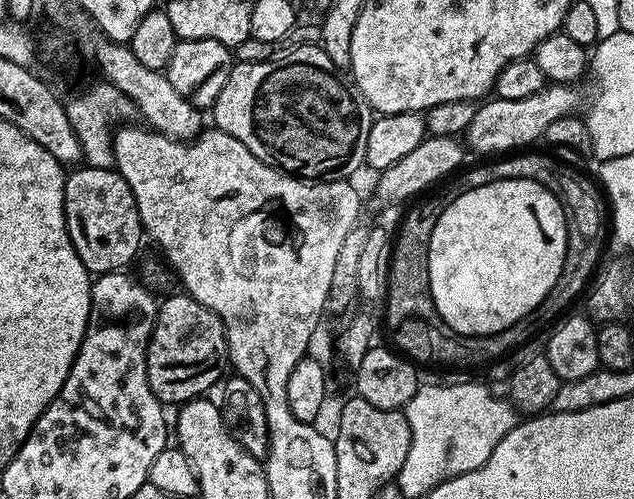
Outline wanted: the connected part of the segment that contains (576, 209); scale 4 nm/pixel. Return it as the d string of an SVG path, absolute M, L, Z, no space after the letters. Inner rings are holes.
M511 153L501 158L501 173L504 177L532 179L545 185L545 189L549 189L559 198L559 203L563 206L563 212L567 218L567 252L565 253L565 265L561 269L561 277L557 277L557 285L553 285L553 289L549 289L547 294L549 301L545 301L545 305L540 305L533 316L543 317L543 325L547 325L556 317L562 316L568 310L566 307L579 294L580 296L584 294L585 288L592 282L591 274L596 274L595 266L598 265L599 254L603 251L602 231L603 219L605 223L605 199L600 188L594 182L591 184L585 176L574 175L569 168L554 163L547 155L527 154L531 153Z

